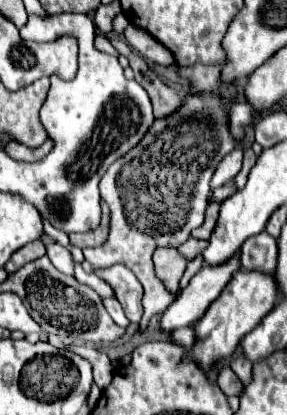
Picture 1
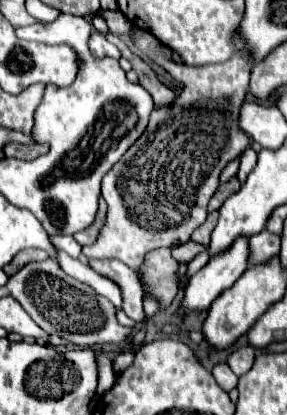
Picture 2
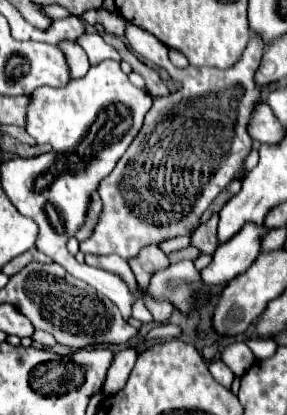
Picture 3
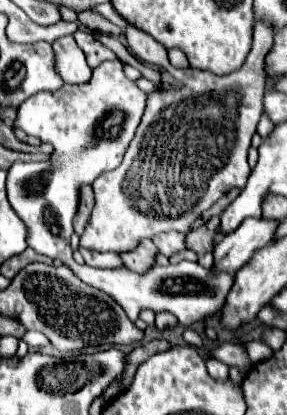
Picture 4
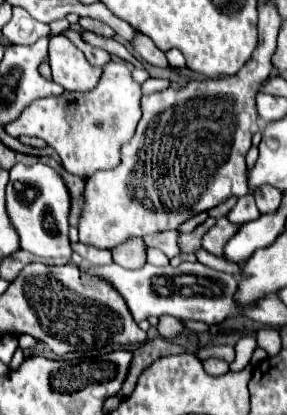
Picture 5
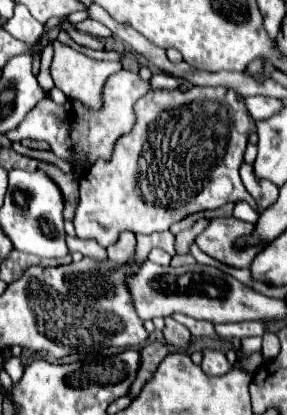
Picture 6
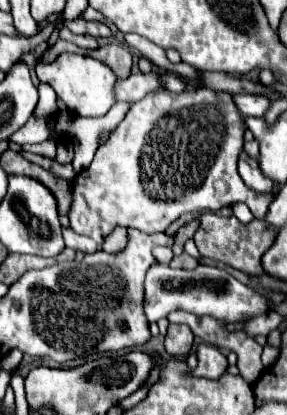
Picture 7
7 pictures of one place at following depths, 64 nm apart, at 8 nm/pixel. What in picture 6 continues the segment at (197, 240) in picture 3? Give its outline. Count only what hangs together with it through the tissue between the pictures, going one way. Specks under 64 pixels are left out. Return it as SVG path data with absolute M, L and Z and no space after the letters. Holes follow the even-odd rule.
M202 218L202 220L194 222L190 228L182 230L182 232L176 236L176 254L186 254L186 252L188 252L188 246L190 246L190 244L194 242L194 238L206 228L206 224L208 224L208 220Z

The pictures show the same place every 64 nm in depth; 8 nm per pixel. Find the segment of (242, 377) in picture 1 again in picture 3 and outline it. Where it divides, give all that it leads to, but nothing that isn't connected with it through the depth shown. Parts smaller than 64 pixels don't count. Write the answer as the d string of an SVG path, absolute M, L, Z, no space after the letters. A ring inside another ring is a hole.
M245 343L229 345L222 352L221 359L239 377L244 375L255 363L255 357Z

